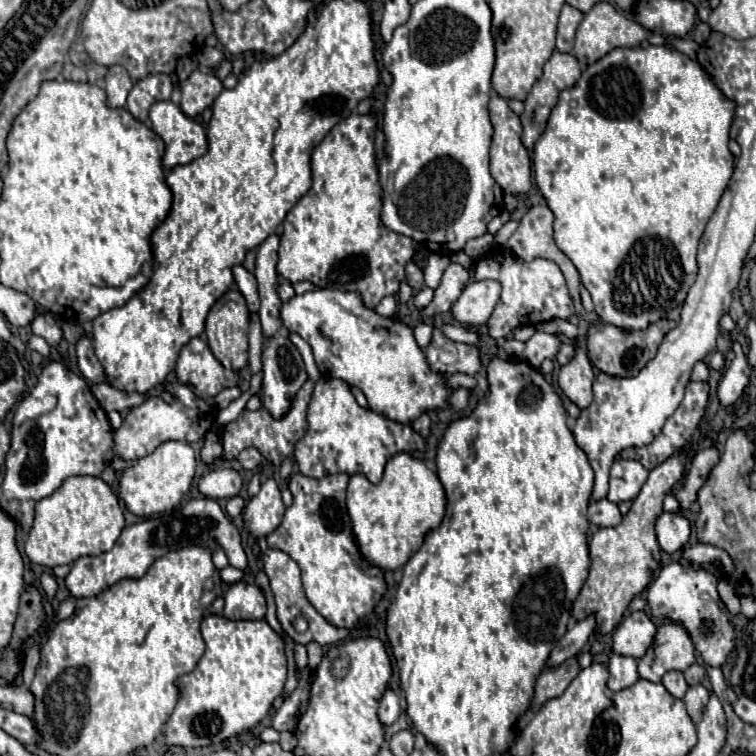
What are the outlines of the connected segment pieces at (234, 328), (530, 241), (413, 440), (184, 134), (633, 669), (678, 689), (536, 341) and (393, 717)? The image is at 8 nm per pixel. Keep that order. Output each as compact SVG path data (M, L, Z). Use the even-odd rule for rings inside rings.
M233 287L223 297L219 297L217 303L211 307L207 315L207 325L205 325L209 349L213 351L213 355L221 361L225 369L239 371L247 365L247 329L249 329L247 305L245 305L243 295Z
M545 203L531 207L519 221L517 231L509 237L507 249L511 249L523 261L531 261L535 257L545 257L545 259L555 261L565 275L571 299L575 301L575 307L581 309L579 307L581 305L579 271L569 261L569 257L555 245L553 227L549 227L549 223L553 225L553 213L549 211L549 207ZM549 231L551 231L551 237L549 237Z
M321 379L315 385L307 421L309 431L301 441L297 441L294 448L299 473L305 477L321 479L335 473L359 473L365 475L371 483L379 483L383 477L383 467L391 457L403 451L423 451L425 447L423 437L411 427L411 423L397 423L383 417L381 413L359 407L353 393L349 391L349 385L341 379Z
M157 101L149 111L149 119L153 123L153 131L165 143L165 169L187 165L207 151L205 129L183 115L179 105L173 101Z
M611 653L609 661L607 661L607 671L609 671L607 687L611 691L627 689L639 681L637 659L633 659L633 657L623 657L623 655Z
M669 671L669 673L665 673L665 677L663 677L661 683L665 685L665 689L667 689L673 697L679 697L679 699L685 695L685 691L687 691L687 687L689 687L681 671Z
M535 331L535 335L525 343L523 361L533 365L535 369L539 369L543 359L547 359L547 357L555 359L555 355L559 353L559 347L561 347L561 341L559 341L559 337L555 333Z
M387 689L387 693L383 695L383 699L381 699L381 703L379 703L379 721L381 721L385 727L389 727L389 725L393 725L393 723L397 721L399 713L401 713L399 697L397 697L391 689Z

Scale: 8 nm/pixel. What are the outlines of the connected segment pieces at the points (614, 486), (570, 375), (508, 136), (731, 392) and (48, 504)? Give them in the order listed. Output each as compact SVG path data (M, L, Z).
M615 459L613 467L611 467L607 499L613 503L635 499L639 489L643 487L647 475L649 475L649 471L641 463Z
M577 351L575 359L571 359L567 365L561 367L559 371L559 387L563 389L563 393L579 407L585 409L589 407L591 399L593 399L593 365L587 359L585 351Z
M493 93L490 97L489 116L493 129L495 129L493 143L490 147L491 175L505 193L513 193L513 195L527 193L531 189L531 161L529 161L527 149L521 145L521 121L511 111L509 103L497 93Z
M737 349L737 357L733 359L733 363L725 369L723 373L723 379L719 383L719 403L723 407L729 407L733 405L741 395L743 395L743 389L745 385L749 383L749 365L747 365L747 359L745 359L745 353Z
M69 477L51 497L35 507L35 523L25 541L25 553L33 563L57 567L77 561L83 555L111 551L125 527L125 517L111 487L97 477Z

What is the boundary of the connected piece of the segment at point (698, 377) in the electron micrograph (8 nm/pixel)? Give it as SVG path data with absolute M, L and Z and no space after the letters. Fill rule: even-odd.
M697 361L691 373L691 381L707 381L709 379L709 365L705 361Z

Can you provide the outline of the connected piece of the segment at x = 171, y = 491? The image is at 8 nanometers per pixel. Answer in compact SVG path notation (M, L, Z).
M165 441L147 457L135 461L127 467L119 479L119 497L125 507L139 515L149 517L153 513L163 513L181 503L185 493L191 489L195 477L195 453L189 443L183 441Z

